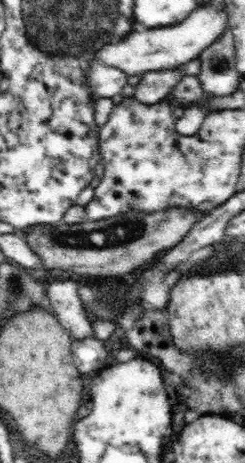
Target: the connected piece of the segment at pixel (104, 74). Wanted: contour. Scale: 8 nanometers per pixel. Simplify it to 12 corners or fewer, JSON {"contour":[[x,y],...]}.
{"contour":[[92,60],[85,76],[94,96],[121,97],[128,77]]}

